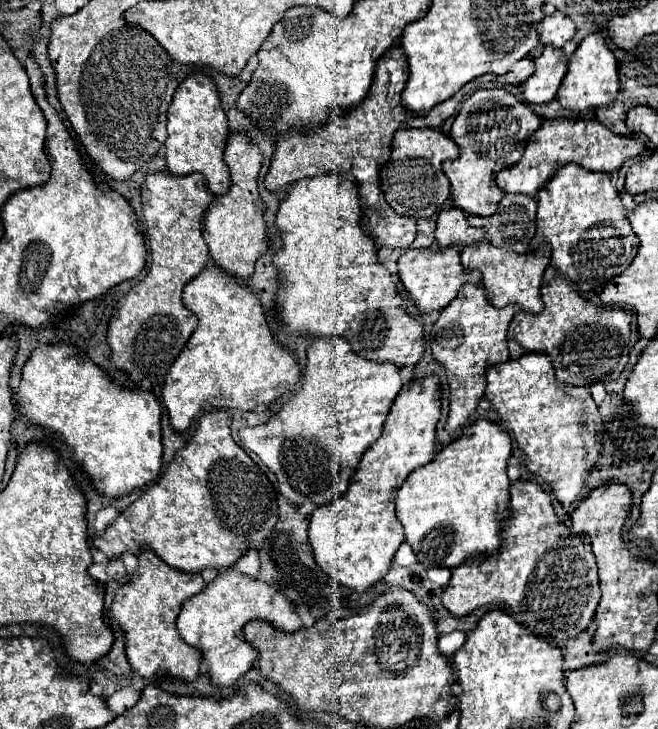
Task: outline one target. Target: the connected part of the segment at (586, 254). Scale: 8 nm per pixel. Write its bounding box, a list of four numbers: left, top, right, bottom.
[531,165,639,287]

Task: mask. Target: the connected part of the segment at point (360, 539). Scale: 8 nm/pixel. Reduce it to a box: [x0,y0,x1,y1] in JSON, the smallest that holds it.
[309,375,441,591]

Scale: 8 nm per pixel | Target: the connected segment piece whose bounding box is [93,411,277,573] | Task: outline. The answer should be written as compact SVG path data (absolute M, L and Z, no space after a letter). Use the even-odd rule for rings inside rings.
M231 411L205 413L199 419L199 425L187 445L175 453L163 477L147 487L143 495L125 511L121 511L101 537L93 537L93 545L111 559L121 557L123 553L139 553L143 549L151 549L167 565L187 573L199 573L209 567L223 571L249 549L261 549L263 541L267 535L271 535L273 525L277 523L275 489L261 467L233 441L229 427L231 419Z

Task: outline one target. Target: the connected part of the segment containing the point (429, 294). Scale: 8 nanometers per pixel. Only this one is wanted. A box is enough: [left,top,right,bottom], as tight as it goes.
[399,245,467,313]

